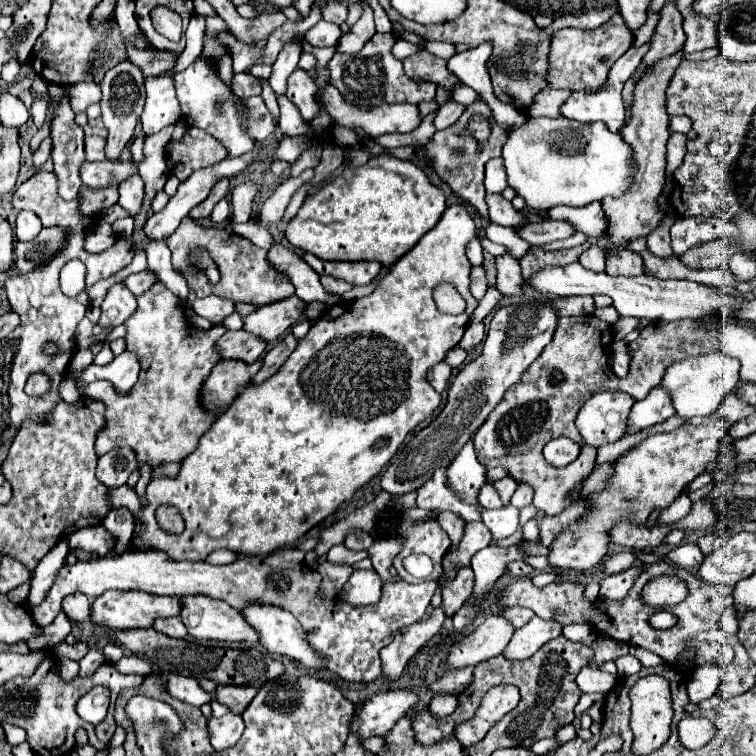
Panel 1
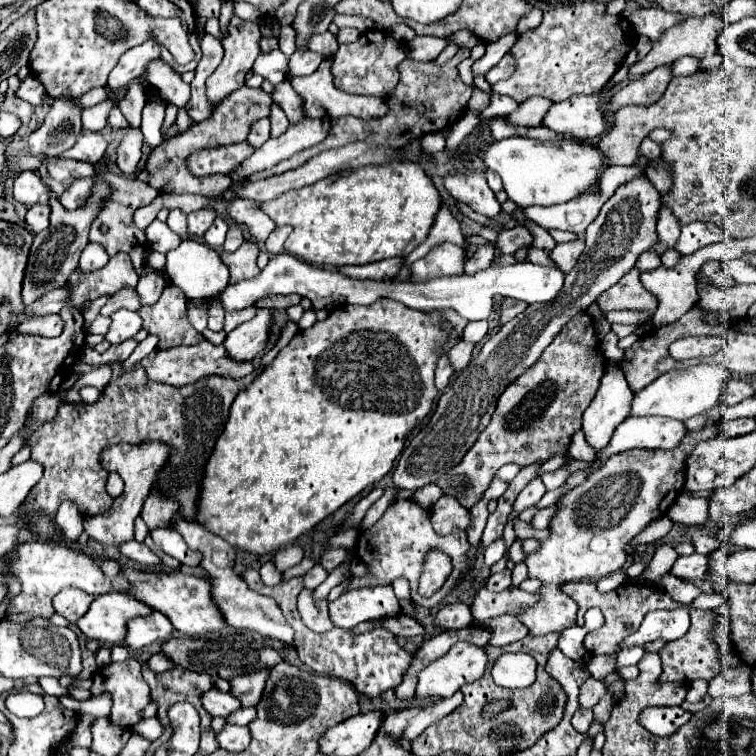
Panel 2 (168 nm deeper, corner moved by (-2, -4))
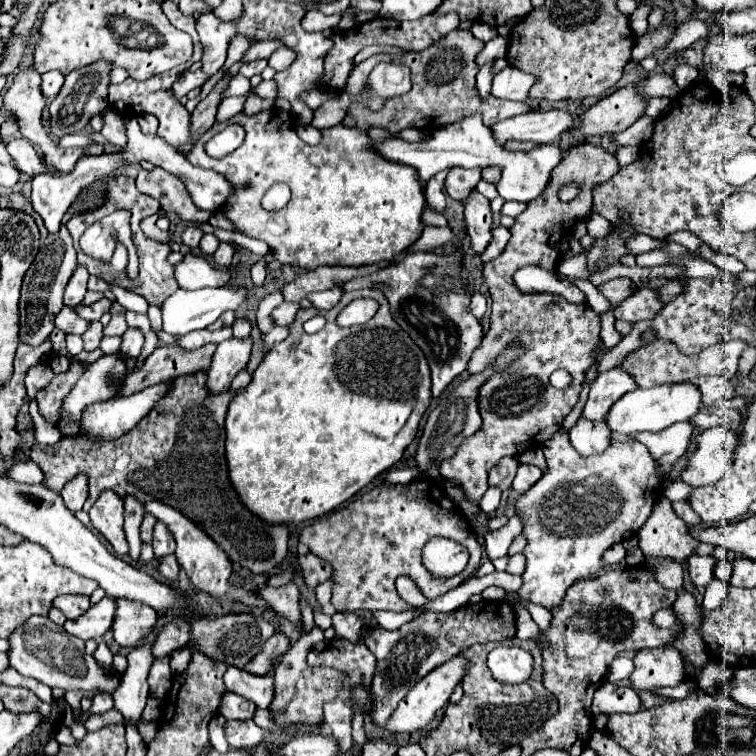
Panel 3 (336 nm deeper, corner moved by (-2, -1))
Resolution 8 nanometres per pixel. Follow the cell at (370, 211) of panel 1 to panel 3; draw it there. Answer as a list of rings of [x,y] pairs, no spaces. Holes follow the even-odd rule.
[[[277,107],[269,111],[261,111],[255,117],[247,117],[237,113],[227,123],[213,125],[205,135],[199,137],[195,147],[187,153],[187,161],[205,169],[213,169],[223,173],[233,185],[235,193],[227,199],[223,209],[227,207],[227,217],[249,237],[261,239],[269,245],[273,257],[281,263],[299,265],[305,269],[317,269],[321,265],[371,265],[381,261],[391,261],[405,249],[409,249],[423,233],[423,209],[425,209],[425,193],[423,181],[419,179],[417,171],[409,165],[391,163],[379,157],[371,145],[371,139],[366,131],[335,125],[323,129],[323,141],[315,147],[307,145],[297,137],[293,131],[293,117]],[[227,125],[241,125],[245,129],[245,139],[239,149],[233,153],[213,159],[205,153],[205,143],[222,131]],[[275,183],[287,183],[291,187],[291,201],[275,213],[269,213],[261,207],[261,197],[265,195],[267,187]]]

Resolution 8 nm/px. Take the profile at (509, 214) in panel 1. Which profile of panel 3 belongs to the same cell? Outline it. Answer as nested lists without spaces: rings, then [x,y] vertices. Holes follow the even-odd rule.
[[[453,167],[445,179],[445,187],[453,199],[465,201],[477,189],[479,181],[481,181],[481,169]]]

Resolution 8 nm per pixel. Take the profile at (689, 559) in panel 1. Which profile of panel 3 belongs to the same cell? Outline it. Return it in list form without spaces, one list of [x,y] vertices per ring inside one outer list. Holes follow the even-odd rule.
[[[691,555],[687,559],[687,573],[695,587],[707,587],[713,581],[713,567],[715,567],[713,555],[707,555],[707,557]]]

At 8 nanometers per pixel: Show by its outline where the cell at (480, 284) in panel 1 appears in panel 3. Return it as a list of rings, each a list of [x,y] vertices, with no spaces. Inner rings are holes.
[[[473,193],[467,201],[463,201],[463,205],[465,205],[465,223],[471,247],[477,255],[481,255],[491,241],[491,229],[493,229],[489,201],[481,193]]]

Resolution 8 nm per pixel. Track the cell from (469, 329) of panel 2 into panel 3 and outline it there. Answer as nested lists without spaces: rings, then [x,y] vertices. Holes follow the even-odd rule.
[[[475,293],[473,297],[471,297],[471,313],[477,317],[477,319],[481,319],[483,317],[483,313],[485,313],[485,297],[481,295],[481,293]]]

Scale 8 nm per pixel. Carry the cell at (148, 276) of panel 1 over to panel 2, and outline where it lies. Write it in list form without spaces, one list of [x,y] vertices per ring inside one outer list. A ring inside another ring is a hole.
[[[129,288],[119,290],[119,292],[113,294],[111,300],[99,310],[99,314],[101,314],[101,316],[111,316],[111,314],[117,312],[119,308],[127,308],[127,310],[133,310],[133,312],[139,310],[139,296],[135,296],[135,290],[129,290]]]

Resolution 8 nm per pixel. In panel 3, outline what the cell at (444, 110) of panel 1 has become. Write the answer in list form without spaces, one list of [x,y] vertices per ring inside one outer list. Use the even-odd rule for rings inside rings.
[[[505,67],[503,73],[495,75],[491,95],[495,99],[509,99],[509,101],[525,101],[531,85],[535,83],[533,75],[525,75],[515,67]]]

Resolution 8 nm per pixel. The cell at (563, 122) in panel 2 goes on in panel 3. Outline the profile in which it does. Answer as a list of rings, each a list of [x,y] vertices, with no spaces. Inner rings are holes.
[[[549,109],[549,111],[521,113],[511,119],[505,119],[493,125],[493,133],[499,139],[499,143],[505,143],[507,139],[551,143],[555,139],[561,139],[573,127],[575,117],[569,111]]]

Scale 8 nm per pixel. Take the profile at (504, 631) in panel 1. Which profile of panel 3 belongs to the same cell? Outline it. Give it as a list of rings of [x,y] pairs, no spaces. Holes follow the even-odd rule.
[[[453,657],[451,661],[439,665],[439,669],[433,669],[427,677],[423,677],[419,683],[415,683],[411,687],[411,691],[405,695],[405,701],[401,699],[399,707],[395,709],[393,717],[387,721],[387,729],[389,731],[395,731],[395,733],[401,733],[401,731],[417,731],[417,729],[423,729],[425,725],[429,725],[429,721],[435,717],[435,713],[447,705],[453,689],[461,683],[461,679],[465,677],[465,671],[467,671],[467,661],[463,657]]]

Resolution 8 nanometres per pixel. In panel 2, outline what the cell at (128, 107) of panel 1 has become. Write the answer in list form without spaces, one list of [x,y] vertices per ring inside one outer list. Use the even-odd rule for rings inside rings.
[[[95,184],[95,192],[91,196],[91,200],[87,202],[87,206],[79,208],[79,210],[65,210],[61,206],[61,202],[57,200],[57,196],[53,196],[49,200],[51,204],[51,224],[49,228],[45,228],[43,232],[39,232],[35,236],[35,242],[31,246],[31,256],[27,262],[27,270],[25,270],[25,280],[23,280],[23,304],[29,306],[35,300],[39,300],[45,292],[55,290],[55,288],[63,288],[71,276],[71,272],[77,268],[79,256],[83,252],[83,248],[87,246],[87,238],[89,238],[89,226],[95,220],[95,214],[99,212],[101,204],[107,200],[107,196],[111,194],[109,184]]]

